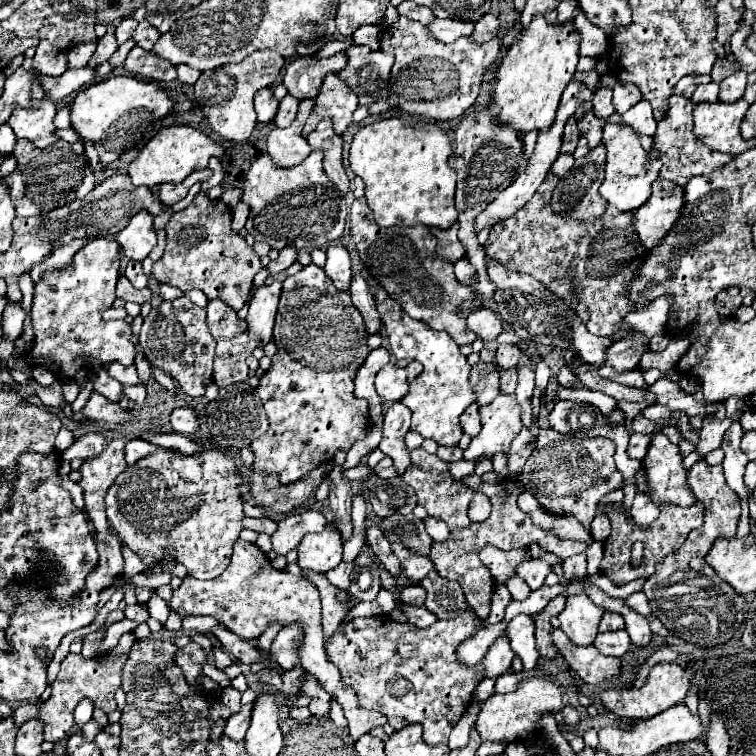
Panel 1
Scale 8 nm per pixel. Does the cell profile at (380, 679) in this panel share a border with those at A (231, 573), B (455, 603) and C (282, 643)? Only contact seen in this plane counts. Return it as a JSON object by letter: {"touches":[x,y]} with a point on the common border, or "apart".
{"A":{"touches":[350,686]},"B":{"touches":[453,616]},"C":"apart"}

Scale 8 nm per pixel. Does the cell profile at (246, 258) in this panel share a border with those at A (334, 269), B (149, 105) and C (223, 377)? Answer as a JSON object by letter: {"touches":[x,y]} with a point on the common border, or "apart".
{"A":"apart","B":"apart","C":{"touches":[224,303]}}

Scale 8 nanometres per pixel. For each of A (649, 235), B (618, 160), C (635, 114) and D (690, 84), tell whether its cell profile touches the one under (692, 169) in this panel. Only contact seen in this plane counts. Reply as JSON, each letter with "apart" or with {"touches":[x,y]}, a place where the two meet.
{"A":{"touches":[671,181]},"B":{"touches":[656,158]},"C":{"touches":[655,129]},"D":{"touches":[683,95]}}

